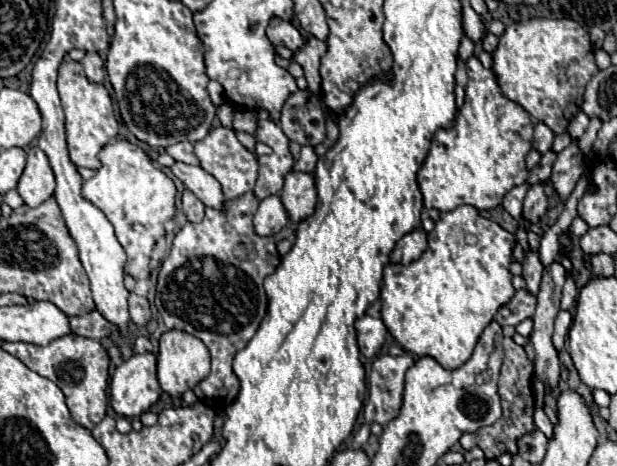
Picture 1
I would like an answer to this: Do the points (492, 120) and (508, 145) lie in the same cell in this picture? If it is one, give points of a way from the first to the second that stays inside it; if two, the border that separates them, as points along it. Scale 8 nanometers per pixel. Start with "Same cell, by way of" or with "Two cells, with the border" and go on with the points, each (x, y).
Same cell, by way of (499, 145)

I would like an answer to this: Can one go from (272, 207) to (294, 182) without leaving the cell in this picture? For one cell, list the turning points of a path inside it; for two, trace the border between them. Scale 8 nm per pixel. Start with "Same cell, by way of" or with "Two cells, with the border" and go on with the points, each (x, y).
Two cells, with the border (279, 195), (282, 199), (282, 204), (284, 205), (284, 208), (286, 208), (286, 210), (288, 211), (288, 216), (291, 220), (291, 224)

